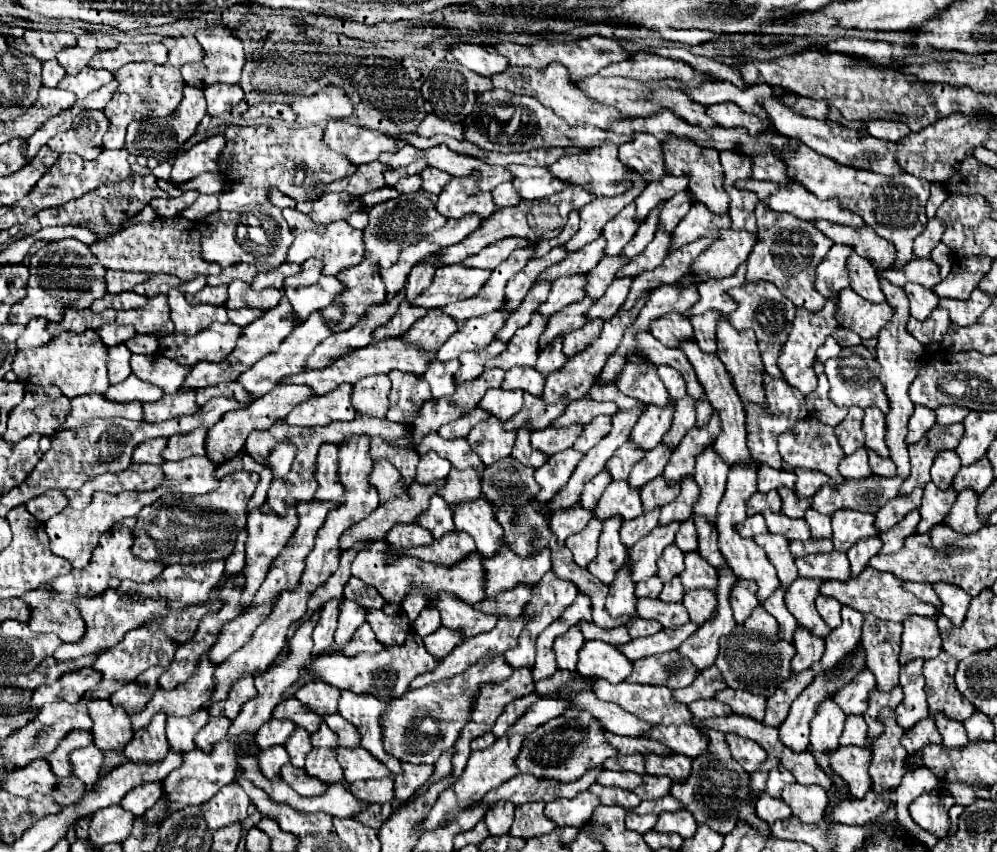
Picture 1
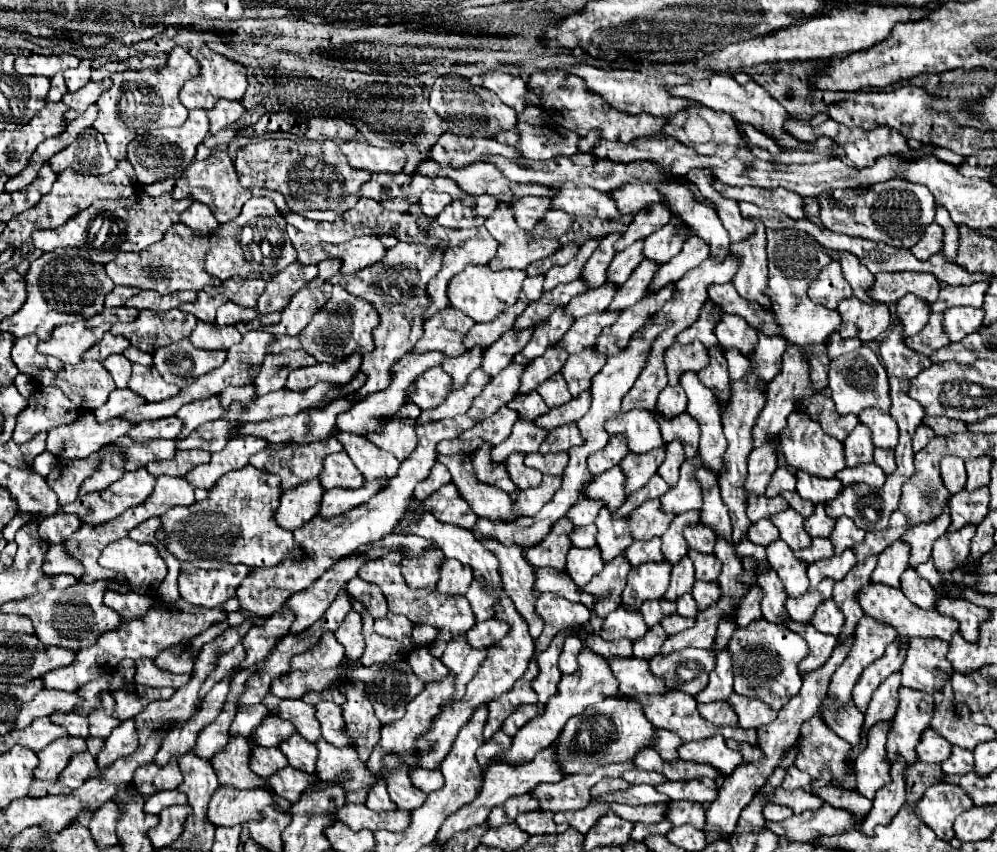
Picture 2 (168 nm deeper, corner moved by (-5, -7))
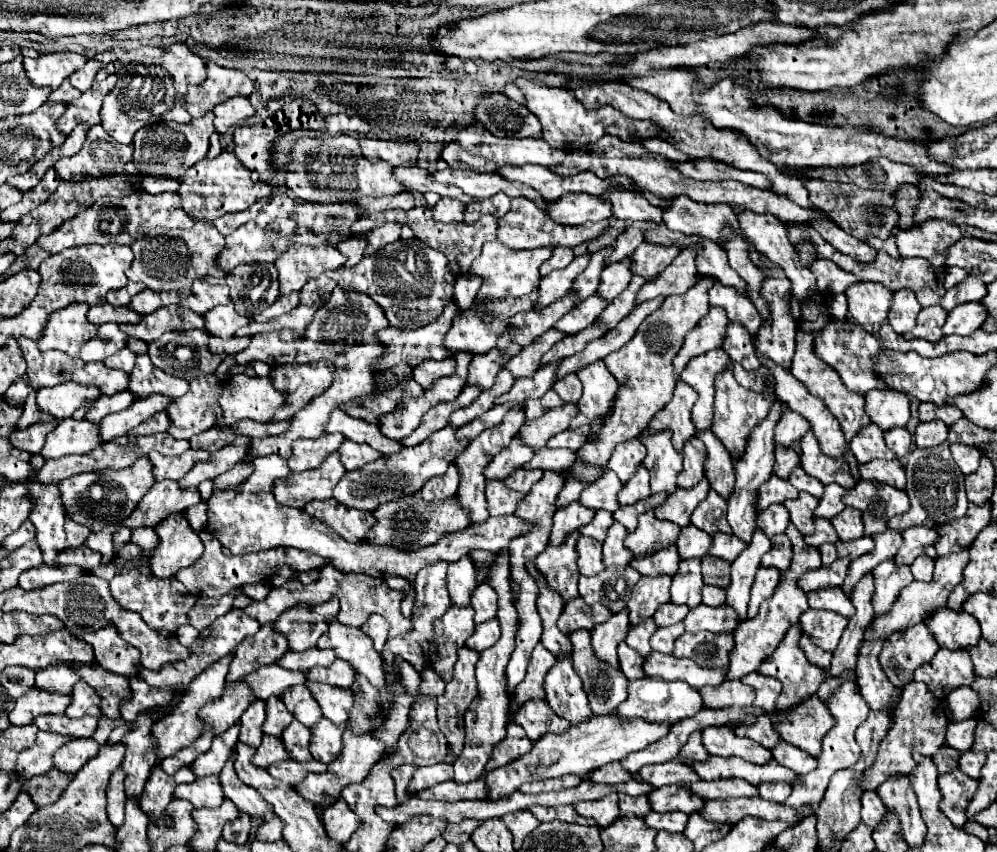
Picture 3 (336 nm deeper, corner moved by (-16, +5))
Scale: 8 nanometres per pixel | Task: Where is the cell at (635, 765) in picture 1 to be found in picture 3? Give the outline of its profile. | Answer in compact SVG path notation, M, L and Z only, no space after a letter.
M678 759L656 763L656 765L646 765L644 769L638 771L638 775L642 777L642 781L648 781L650 785L656 785L656 787L676 785L684 781L698 781L696 773L692 773L692 769Z

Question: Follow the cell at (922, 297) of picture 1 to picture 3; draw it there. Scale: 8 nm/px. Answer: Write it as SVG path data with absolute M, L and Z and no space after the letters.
M900 289L894 293L888 323L896 333L906 333L916 327L916 315L920 313L920 309L922 305L918 303L916 295L910 289Z

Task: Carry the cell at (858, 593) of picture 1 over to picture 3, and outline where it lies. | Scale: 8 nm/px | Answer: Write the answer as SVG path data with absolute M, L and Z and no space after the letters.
M948 607L936 609L930 617L924 619L936 641L948 649L966 649L976 645L980 639L980 625L974 615L964 609L954 611Z

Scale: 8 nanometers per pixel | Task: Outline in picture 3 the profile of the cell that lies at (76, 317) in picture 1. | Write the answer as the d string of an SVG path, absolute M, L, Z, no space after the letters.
M74 303L62 311L52 313L44 335L38 339L40 351L58 349L72 357L78 357L82 345L98 333L98 325L92 325L86 319L86 313L86 303Z

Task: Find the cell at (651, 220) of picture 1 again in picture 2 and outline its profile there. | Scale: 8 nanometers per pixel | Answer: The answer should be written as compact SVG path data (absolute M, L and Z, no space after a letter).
M637 241L629 249L617 253L613 261L609 263L607 281L617 281L617 287L621 287L629 279L629 275L635 271L635 267L643 261L641 249L643 249L643 241Z

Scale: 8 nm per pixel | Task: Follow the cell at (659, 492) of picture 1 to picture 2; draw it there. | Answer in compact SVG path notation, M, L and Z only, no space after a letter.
M659 499L645 501L639 509L635 509L629 517L629 533L635 541L647 541L649 537L661 537L669 523L673 521L673 515L659 511Z

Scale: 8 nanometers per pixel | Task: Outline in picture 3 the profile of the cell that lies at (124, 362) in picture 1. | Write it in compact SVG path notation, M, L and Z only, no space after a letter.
M124 347L124 349L116 351L112 357L108 357L104 363L106 363L108 367L122 369L122 371L130 373L130 371L132 371L132 367L134 367L134 361L136 361L136 353L132 353L128 347Z

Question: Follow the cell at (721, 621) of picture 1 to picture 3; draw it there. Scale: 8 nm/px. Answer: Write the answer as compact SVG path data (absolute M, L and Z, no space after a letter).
M776 401L768 415L756 425L756 429L752 429L748 441L746 441L746 449L744 455L740 457L740 461L734 463L734 471L736 471L736 487L734 493L728 499L728 523L732 527L732 533L742 539L742 541L750 541L752 533L756 529L754 525L754 517L756 517L756 509L754 509L754 501L756 501L756 493L758 487L772 475L772 465L774 465L774 427L780 421L780 415L788 409L788 405L784 405L782 401Z

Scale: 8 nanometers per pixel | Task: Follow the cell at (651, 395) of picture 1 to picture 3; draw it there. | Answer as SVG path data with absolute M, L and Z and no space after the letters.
M698 431L696 437L706 445L704 471L710 481L710 487L720 497L728 499L734 489L734 465L728 449L720 445L720 439L712 431Z

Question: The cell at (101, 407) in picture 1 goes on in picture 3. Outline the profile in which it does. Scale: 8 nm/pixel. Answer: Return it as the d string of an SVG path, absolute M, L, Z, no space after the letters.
M72 417L60 421L52 433L46 437L42 455L46 459L58 459L72 453L90 453L102 443L100 425L88 419L76 421Z

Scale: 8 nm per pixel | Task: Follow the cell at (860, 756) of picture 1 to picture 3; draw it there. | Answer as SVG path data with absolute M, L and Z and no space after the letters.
M812 695L804 703L804 709L796 709L796 713L792 713L784 725L776 725L776 729L786 743L800 747L812 757L818 757L822 739L834 727L834 723L836 721L828 713L828 707L816 695Z

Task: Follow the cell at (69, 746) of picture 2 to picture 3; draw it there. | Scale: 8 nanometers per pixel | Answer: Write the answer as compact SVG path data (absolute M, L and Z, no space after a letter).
M38 731L36 745L32 745L32 749L26 749L24 753L20 753L20 761L16 763L16 769L18 769L20 777L28 779L28 777L42 775L42 773L48 773L50 769L54 769L54 763L52 763L54 753L64 743L68 743L72 739L74 737L60 737L58 733Z

